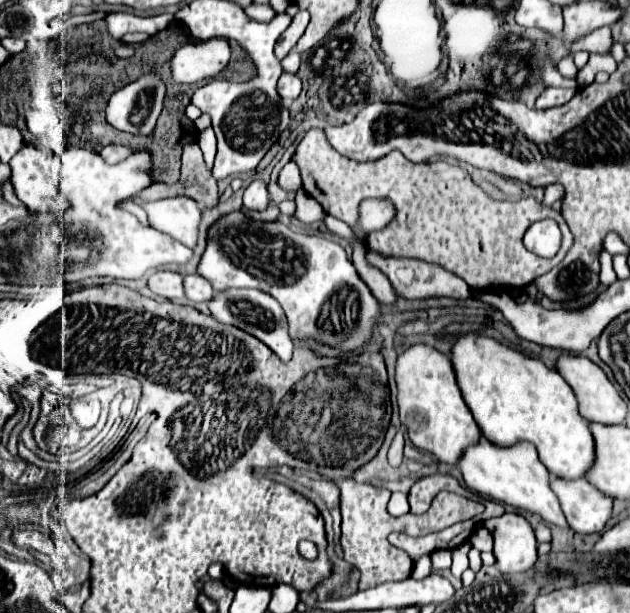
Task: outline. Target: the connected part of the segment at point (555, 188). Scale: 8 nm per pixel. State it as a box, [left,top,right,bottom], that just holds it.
[545,183,565,205]

